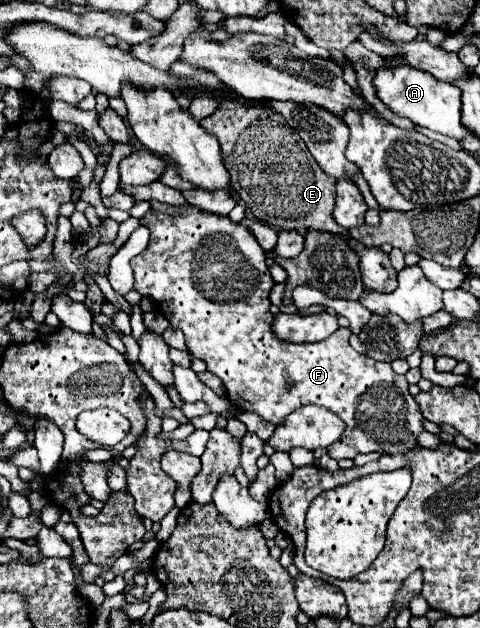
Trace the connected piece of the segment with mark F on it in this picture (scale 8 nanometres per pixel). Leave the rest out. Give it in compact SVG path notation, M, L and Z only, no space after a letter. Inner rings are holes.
M190 204L178 206L176 214L150 208L140 224L150 230L150 242L144 252L130 260L134 270L132 288L142 296L156 300L158 312L162 312L170 326L184 332L188 352L206 362L208 372L224 382L228 400L232 400L238 410L258 412L258 416L274 426L282 424L290 412L306 404L332 410L346 422L342 438L328 448L328 456L334 460L354 458L356 454L368 452L406 454L418 444L416 436L424 430L422 412L408 392L406 376L394 374L388 362L360 356L350 346L350 330L336 330L326 340L314 344L290 344L274 336L274 330L270 328L274 322L270 312L270 290L274 280L266 266L266 252L246 226L232 222L228 216L208 214Z

